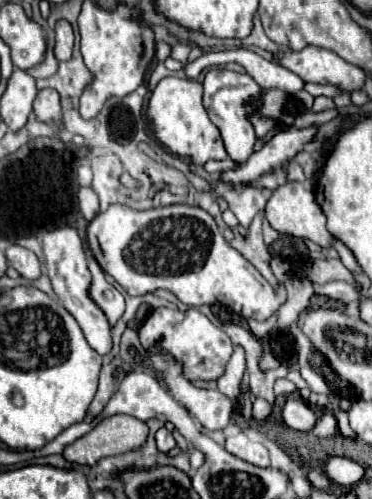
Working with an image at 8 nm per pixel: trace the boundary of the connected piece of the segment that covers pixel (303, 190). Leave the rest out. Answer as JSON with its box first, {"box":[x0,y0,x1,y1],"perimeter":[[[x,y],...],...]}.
{"box":[265,183,333,249],"perimeter":[[[285,183],[273,191],[273,195],[267,201],[265,217],[271,223],[271,227],[279,233],[287,233],[299,239],[311,239],[323,249],[333,247],[333,235],[325,227],[325,215],[321,207],[315,201],[313,191],[305,183]]]}

